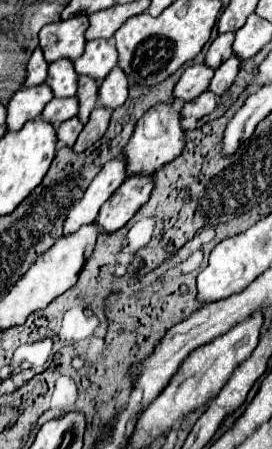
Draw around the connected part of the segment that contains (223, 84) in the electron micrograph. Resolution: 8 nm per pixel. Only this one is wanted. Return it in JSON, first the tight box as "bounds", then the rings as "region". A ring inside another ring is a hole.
{"bounds":[210,57,240,95],"region":[[[230,57],[228,61],[224,61],[224,65],[220,65],[218,69],[216,69],[216,75],[214,75],[214,79],[212,79],[212,83],[210,83],[210,91],[214,91],[216,95],[222,95],[224,91],[228,91],[230,89],[230,85],[236,81],[236,77],[238,77],[238,71],[240,71],[240,57]]]}

